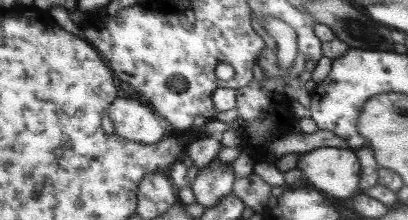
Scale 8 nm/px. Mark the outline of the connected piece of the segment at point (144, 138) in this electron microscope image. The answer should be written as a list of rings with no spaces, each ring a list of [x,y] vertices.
[[[117,96],[108,108],[108,116],[113,124],[113,132],[120,138],[151,145],[164,136],[158,115],[137,99]]]

